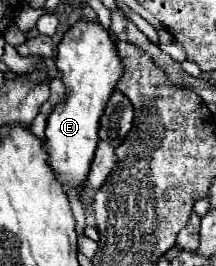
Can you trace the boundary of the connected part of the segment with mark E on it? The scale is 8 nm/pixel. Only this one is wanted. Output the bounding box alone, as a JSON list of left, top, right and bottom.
[46,20,124,188]

